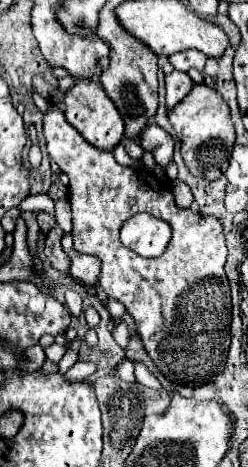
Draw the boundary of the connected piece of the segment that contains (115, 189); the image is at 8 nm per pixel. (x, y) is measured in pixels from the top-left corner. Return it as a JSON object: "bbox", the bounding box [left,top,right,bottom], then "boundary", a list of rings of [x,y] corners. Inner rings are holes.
{"bbox":[42,104,230,378],"boundary":[[[56,104],[44,112],[42,122],[48,154],[70,178],[68,202],[72,206],[74,248],[102,260],[100,288],[104,288],[110,298],[126,306],[128,314],[136,320],[138,336],[148,356],[160,374],[168,378],[172,368],[160,360],[160,340],[164,340],[164,332],[166,336],[174,336],[174,340],[180,336],[180,314],[192,314],[194,322],[218,320],[218,330],[226,330],[228,326],[230,286],[224,274],[226,240],[222,234],[222,224],[214,216],[202,216],[190,208],[178,208],[170,188],[156,176],[148,174],[148,170],[120,166],[112,152],[88,144]],[[138,212],[154,214],[160,220],[166,220],[172,228],[172,240],[158,258],[142,258],[124,248],[120,242],[120,228],[124,220]]]}

